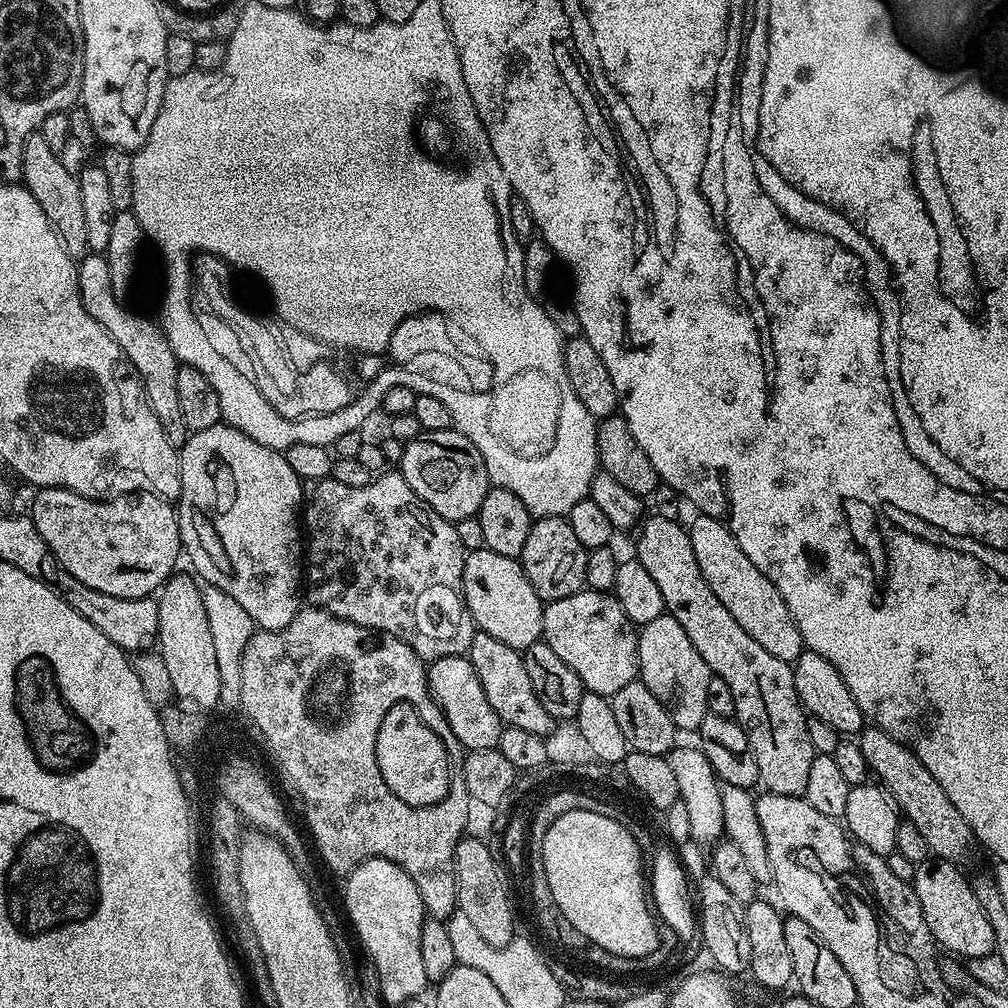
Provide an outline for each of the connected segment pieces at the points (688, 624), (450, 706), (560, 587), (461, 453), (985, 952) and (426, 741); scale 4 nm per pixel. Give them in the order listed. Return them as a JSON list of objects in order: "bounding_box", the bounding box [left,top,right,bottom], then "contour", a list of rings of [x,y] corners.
[{"bounding_box":[635,515,818,796],"contour":[[[649,515],[639,525],[640,537],[636,540],[635,559],[639,560],[642,566],[646,566],[650,578],[654,578],[658,591],[662,594],[667,615],[678,618],[682,622],[682,630],[694,642],[694,650],[702,654],[702,662],[712,671],[714,676],[722,678],[730,691],[734,693],[734,717],[736,723],[742,726],[746,738],[750,738],[750,750],[754,750],[754,759],[758,762],[758,774],[760,784],[774,794],[786,794],[787,796],[803,796],[806,790],[806,782],[810,778],[810,762],[818,753],[810,742],[808,733],[809,717],[806,715],[803,706],[800,705],[798,694],[794,690],[794,674],[792,664],[782,658],[774,658],[770,650],[762,650],[734,617],[730,610],[718,602],[714,590],[706,586],[706,578],[702,578],[702,570],[698,570],[698,562],[694,559],[694,546],[690,546],[688,529],[680,520],[671,520],[661,516]]]},{"bounding_box":[426,656,502,750],"contour":[[[463,656],[438,658],[431,661],[426,668],[428,674],[428,691],[436,702],[437,709],[444,711],[444,720],[452,731],[452,736],[464,747],[464,750],[486,750],[499,745],[502,725],[498,714],[486,699],[486,690],[482,690],[482,682],[478,682],[478,674],[474,674],[474,666]]]},{"bounding_box":[519,516,589,602],"contour":[[[542,516],[533,519],[526,546],[522,546],[519,556],[520,565],[524,568],[530,586],[538,594],[541,602],[566,598],[585,587],[586,558],[589,549],[578,542],[577,535],[563,516]]]},{"bounding_box":[398,430,490,522],"contour":[[[455,430],[424,432],[404,445],[398,471],[410,482],[410,490],[414,490],[430,510],[453,522],[476,516],[490,487],[486,462],[482,462],[478,446]]]},{"bounding_box":[912,859,996,961],"contour":[[[926,859],[916,866],[912,889],[918,894],[918,903],[922,905],[922,918],[926,932],[929,932],[946,951],[953,952],[956,955],[953,957],[970,961],[974,958],[993,955],[996,947],[994,946],[994,929],[990,927],[990,922],[986,919],[986,910],[978,906],[978,898],[972,889],[972,881],[967,875],[964,877],[964,872],[960,867],[959,863],[951,860]]]},{"bounding_box":[375,701,452,808],"contour":[[[404,701],[395,703],[386,712],[375,743],[375,760],[386,786],[400,801],[415,808],[443,803],[452,781],[446,746],[424,720],[415,705]]]}]

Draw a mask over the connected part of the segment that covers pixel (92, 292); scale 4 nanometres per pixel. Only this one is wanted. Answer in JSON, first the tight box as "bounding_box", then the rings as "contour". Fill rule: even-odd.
{"bounding_box":[78,254,190,446],"contour":[[[89,254],[79,261],[78,283],[80,285],[80,301],[94,319],[103,326],[118,342],[122,355],[134,366],[144,384],[144,393],[154,410],[158,414],[158,422],[162,422],[168,441],[177,446],[183,445],[190,433],[182,422],[182,410],[178,406],[178,363],[170,342],[161,332],[159,323],[147,320],[128,308],[123,308],[121,297],[112,285],[112,275],[107,259],[100,254]]]}

